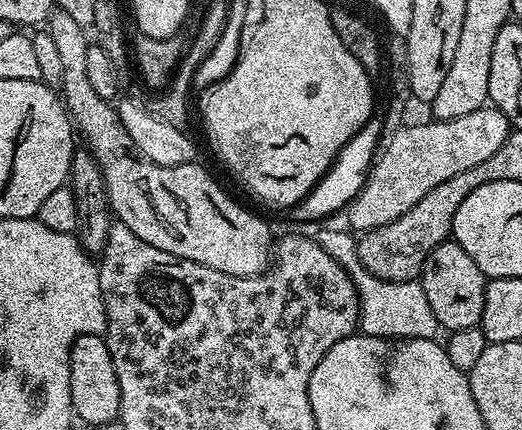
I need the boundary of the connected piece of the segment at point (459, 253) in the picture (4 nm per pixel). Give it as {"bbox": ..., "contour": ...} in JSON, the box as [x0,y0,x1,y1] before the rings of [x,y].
{"bbox":[421,239,488,330],"contour":[[[453,239],[442,241],[425,259],[421,284],[425,291],[425,299],[429,299],[429,307],[433,307],[433,315],[439,320],[444,330],[476,328],[483,320],[485,307],[485,287],[488,278],[473,263],[473,255],[465,251]]]}

